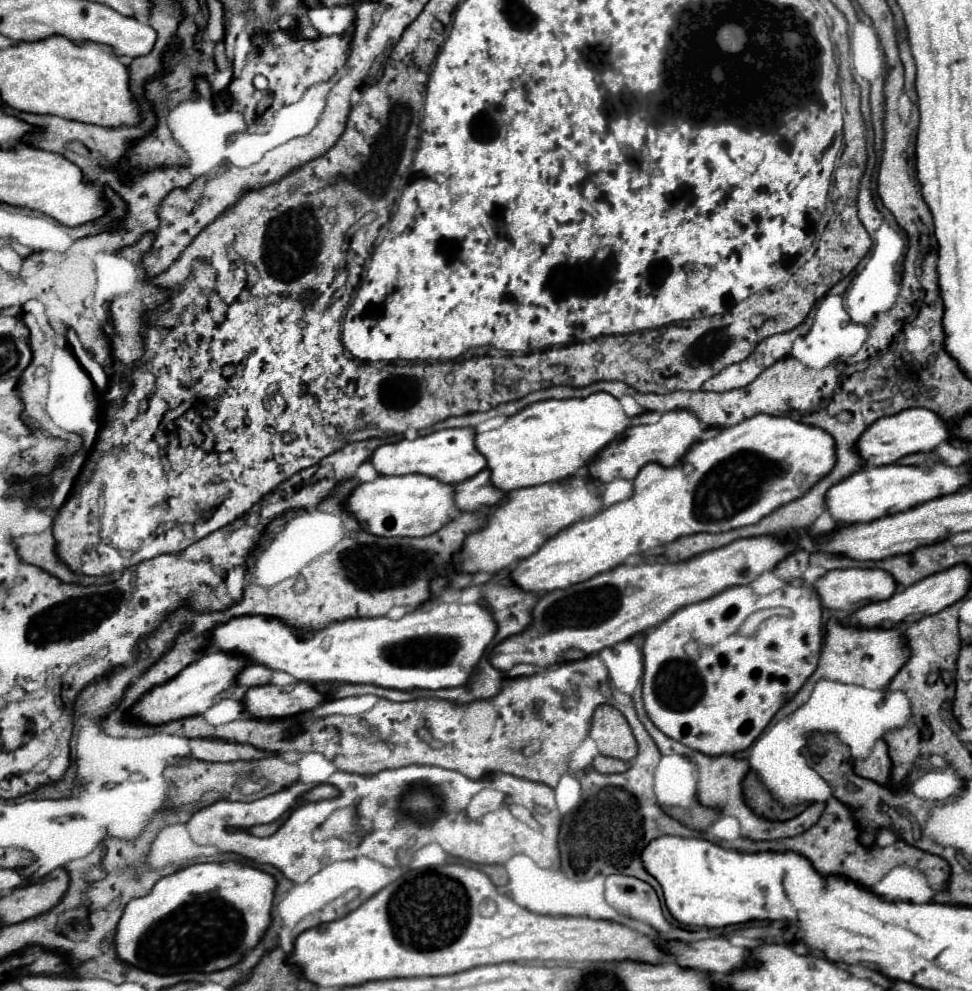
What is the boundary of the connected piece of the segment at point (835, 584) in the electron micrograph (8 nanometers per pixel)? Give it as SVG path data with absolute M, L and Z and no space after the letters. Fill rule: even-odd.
M836 569L836 571L828 571L824 577L820 577L814 583L814 589L818 589L822 605L826 609L858 611L864 605L890 599L896 593L898 583L894 581L894 577L888 571L882 571L882 569Z

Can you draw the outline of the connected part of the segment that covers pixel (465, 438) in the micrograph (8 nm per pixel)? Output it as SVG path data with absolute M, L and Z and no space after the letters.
M462 427L462 429L442 429L434 431L424 437L416 437L412 441L402 439L398 443L388 443L378 447L372 455L372 465L380 475L430 475L442 479L444 483L462 483L486 467L486 457L474 445L476 429Z

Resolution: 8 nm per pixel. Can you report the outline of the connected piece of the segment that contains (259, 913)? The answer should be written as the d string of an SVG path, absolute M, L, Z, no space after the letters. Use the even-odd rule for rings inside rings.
M240 861L194 863L156 881L150 893L134 897L124 907L114 943L120 961L156 975L172 973L212 973L232 967L242 955L258 945L270 927L270 911L276 891L274 875Z

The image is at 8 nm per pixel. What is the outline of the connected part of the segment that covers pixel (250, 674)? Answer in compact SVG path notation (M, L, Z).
M250 663L250 667L246 667L246 671L242 671L242 679L238 679L240 685L266 685L270 683L272 677L272 669L268 669L266 665L258 665L258 663Z

